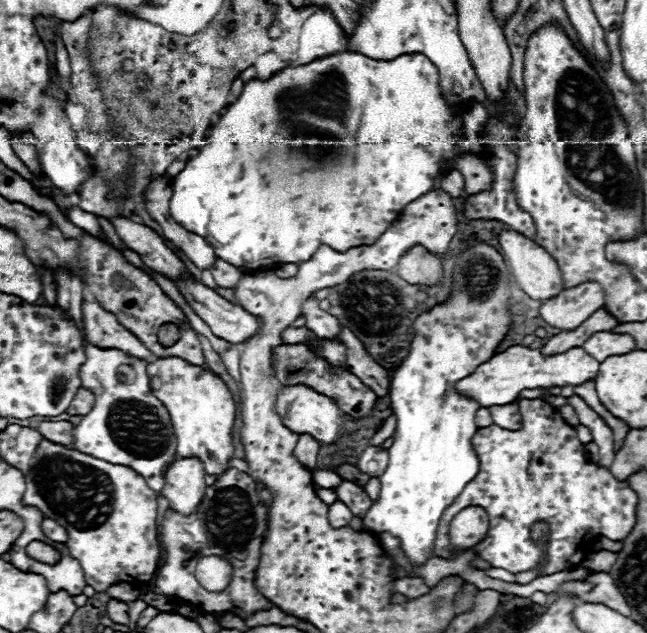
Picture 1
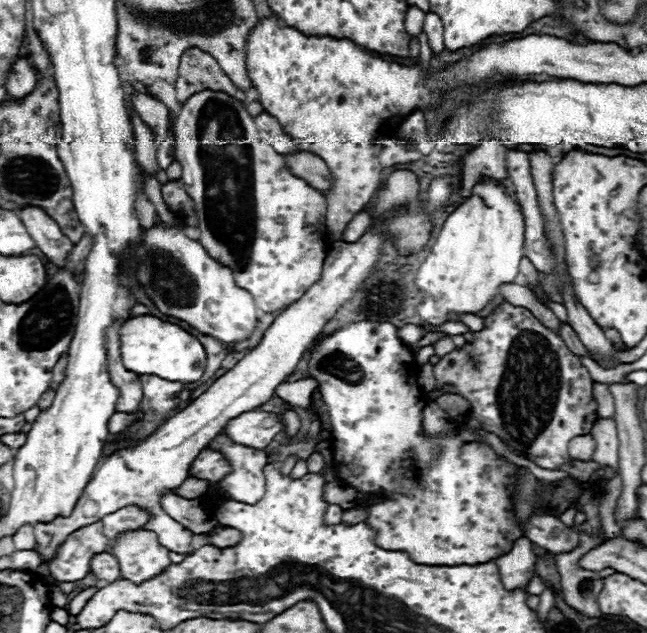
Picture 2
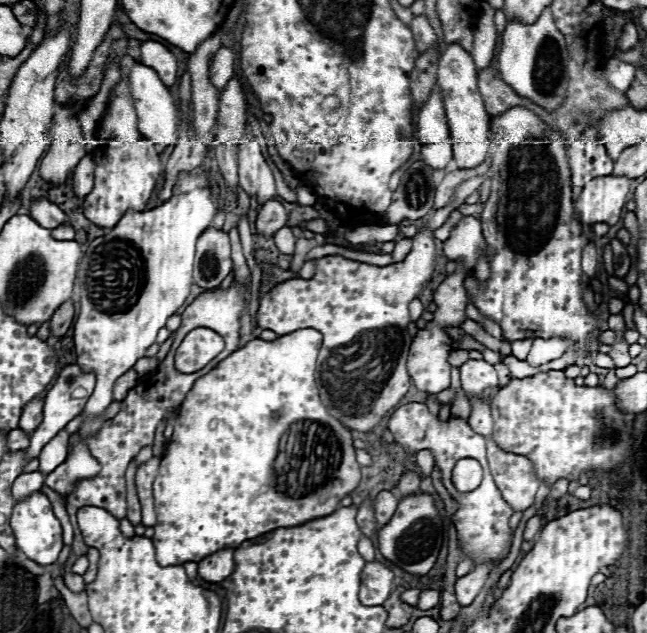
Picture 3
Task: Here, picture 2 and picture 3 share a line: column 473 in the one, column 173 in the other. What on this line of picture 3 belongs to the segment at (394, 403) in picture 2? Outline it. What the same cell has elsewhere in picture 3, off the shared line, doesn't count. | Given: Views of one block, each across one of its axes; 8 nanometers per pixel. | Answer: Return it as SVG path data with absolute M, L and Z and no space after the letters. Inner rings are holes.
M302 328L284 336L278 336L276 340L250 340L244 348L232 352L228 358L218 362L216 368L212 368L208 374L198 378L194 386L190 388L190 394L186 394L178 416L174 418L174 434L166 446L166 452L162 456L156 480L154 480L154 506L158 514L158 522L154 526L152 542L156 546L156 560L160 566L174 566L184 562L200 562L202 558L224 550L224 548L238 548L244 540L262 536L266 532L272 532L276 528L290 528L300 526L304 522L310 522L314 518L322 518L338 510L338 504L356 490L360 482L360 464L356 462L356 452L352 446L350 430L346 430L336 418L332 418L326 412L326 406L320 402L318 388L314 384L314 370L316 370L316 358L318 350L322 346L322 334L314 328Z

